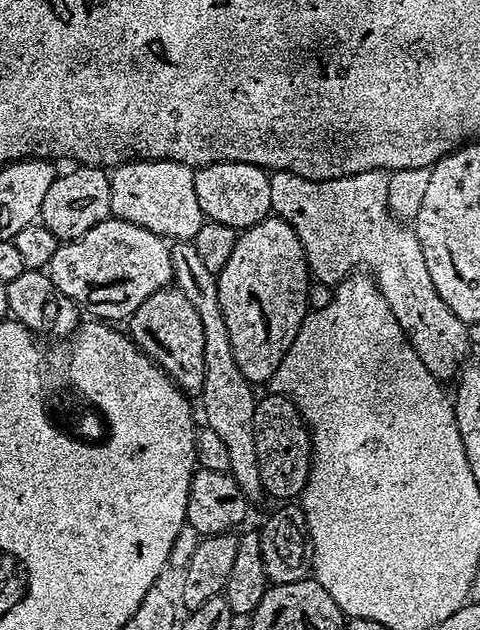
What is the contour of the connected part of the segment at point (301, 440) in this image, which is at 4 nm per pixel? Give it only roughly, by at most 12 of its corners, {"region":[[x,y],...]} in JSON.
{"region":[[269,392],[255,408],[265,494],[305,489],[313,440],[293,399]]}

